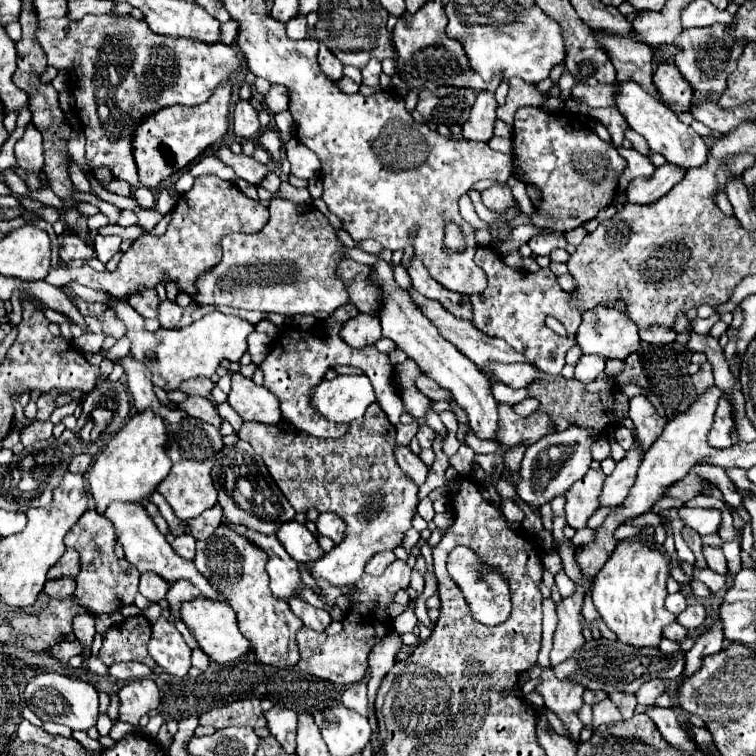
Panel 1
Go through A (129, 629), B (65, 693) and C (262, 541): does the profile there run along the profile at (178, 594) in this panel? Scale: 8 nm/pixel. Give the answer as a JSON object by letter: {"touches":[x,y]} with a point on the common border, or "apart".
{"A":"apart","B":"apart","C":"apart"}

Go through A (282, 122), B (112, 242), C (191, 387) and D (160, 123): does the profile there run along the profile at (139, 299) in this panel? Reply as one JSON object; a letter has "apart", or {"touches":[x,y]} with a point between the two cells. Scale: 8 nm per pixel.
{"A":"apart","B":"apart","C":"apart","D":"apart"}

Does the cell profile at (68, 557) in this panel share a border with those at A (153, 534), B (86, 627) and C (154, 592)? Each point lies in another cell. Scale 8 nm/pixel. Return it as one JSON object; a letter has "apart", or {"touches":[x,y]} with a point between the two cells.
{"A":"apart","B":"apart","C":"apart"}

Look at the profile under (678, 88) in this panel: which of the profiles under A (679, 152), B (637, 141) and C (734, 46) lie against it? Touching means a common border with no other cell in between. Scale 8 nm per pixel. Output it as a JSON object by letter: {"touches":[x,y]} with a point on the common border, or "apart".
{"A":{"touches":[670,109]},"B":"apart","C":{"touches":[685,77]}}

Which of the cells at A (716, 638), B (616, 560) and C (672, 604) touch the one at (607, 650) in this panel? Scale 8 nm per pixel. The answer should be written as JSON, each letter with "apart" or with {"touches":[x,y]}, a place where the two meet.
{"A":{"touches":[684,664]},"B":{"touches":[635,646]},"C":"apart"}

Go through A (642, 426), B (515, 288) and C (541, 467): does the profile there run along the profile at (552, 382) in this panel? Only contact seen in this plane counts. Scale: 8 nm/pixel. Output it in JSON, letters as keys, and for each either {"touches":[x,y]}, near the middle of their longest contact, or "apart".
{"A":{"touches":[628,407]},"B":{"touches":[547,372]},"C":{"touches":[579,427]}}

